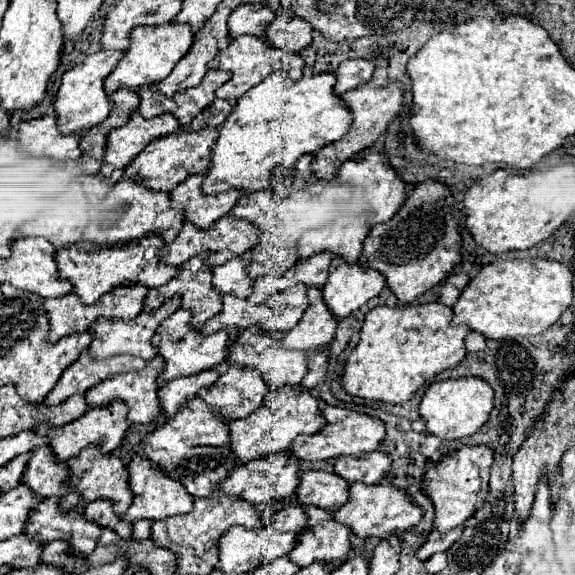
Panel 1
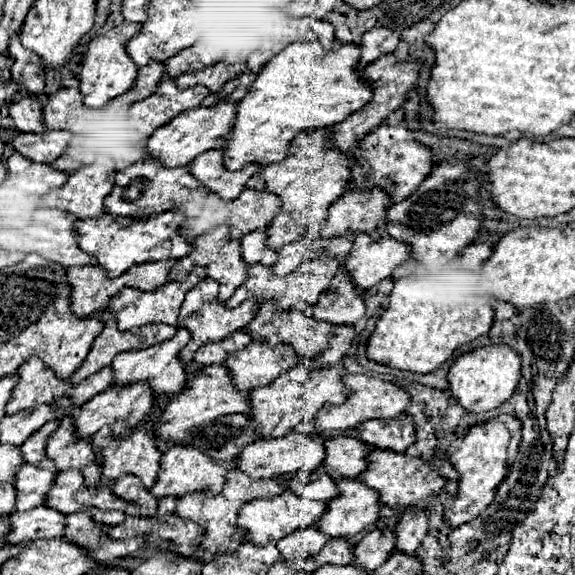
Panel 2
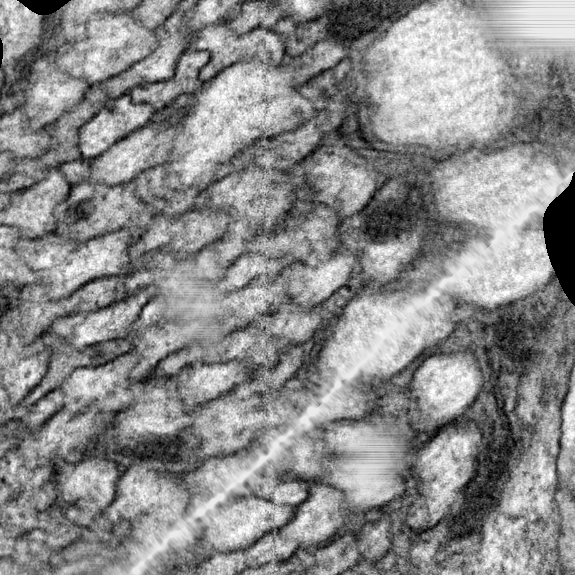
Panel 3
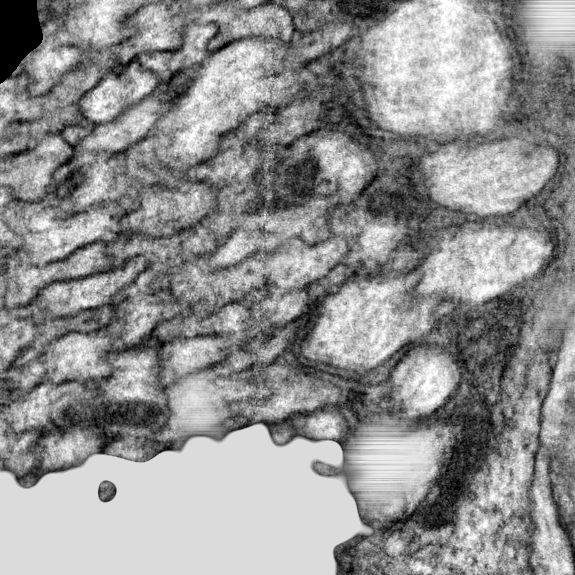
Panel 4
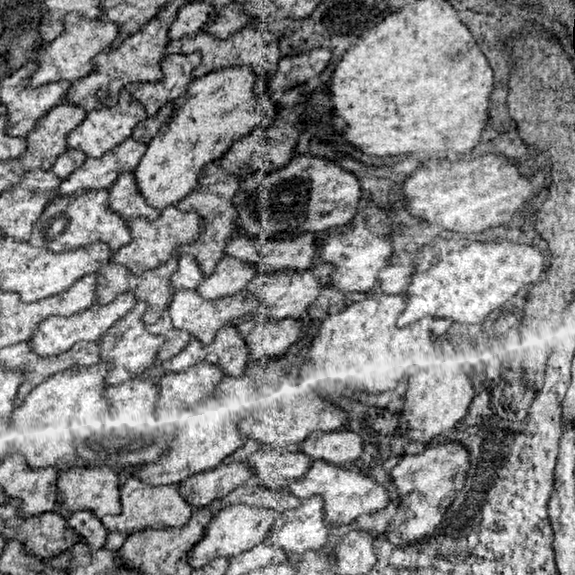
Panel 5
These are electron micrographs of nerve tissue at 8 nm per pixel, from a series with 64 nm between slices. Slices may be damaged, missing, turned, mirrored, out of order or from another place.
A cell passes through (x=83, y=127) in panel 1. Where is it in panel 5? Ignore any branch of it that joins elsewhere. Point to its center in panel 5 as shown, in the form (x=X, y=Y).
(x=26, y=105)

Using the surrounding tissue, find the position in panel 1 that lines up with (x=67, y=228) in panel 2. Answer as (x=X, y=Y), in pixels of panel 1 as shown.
(x=35, y=260)

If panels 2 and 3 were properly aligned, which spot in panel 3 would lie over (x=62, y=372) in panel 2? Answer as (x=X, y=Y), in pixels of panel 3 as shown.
(x=22, y=389)

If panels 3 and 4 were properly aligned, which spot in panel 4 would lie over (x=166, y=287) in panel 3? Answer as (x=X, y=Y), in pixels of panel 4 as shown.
(x=163, y=256)

